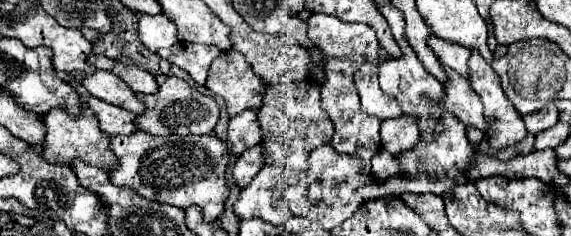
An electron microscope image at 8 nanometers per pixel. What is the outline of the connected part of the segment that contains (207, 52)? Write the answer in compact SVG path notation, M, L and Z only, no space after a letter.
M178 42L172 48L160 48L158 54L164 60L168 60L170 64L176 64L182 70L186 70L196 84L204 84L210 64L212 64L212 60L218 58L220 50L216 46Z

